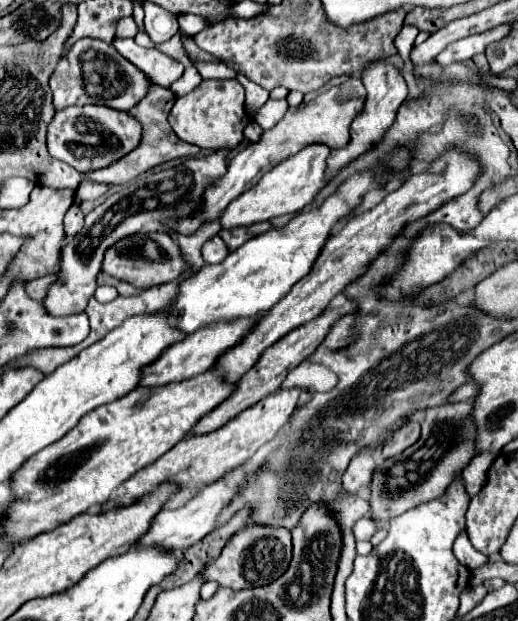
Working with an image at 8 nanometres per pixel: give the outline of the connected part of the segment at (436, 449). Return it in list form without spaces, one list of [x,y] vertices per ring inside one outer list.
[[[472,401],[448,403],[430,407],[422,423],[422,437],[418,443],[408,447],[404,453],[384,459],[372,477],[372,497],[370,497],[370,517],[386,523],[388,519],[402,515],[404,511],[438,499],[444,489],[456,479],[456,475],[470,465],[476,455],[476,427],[472,423]]]

